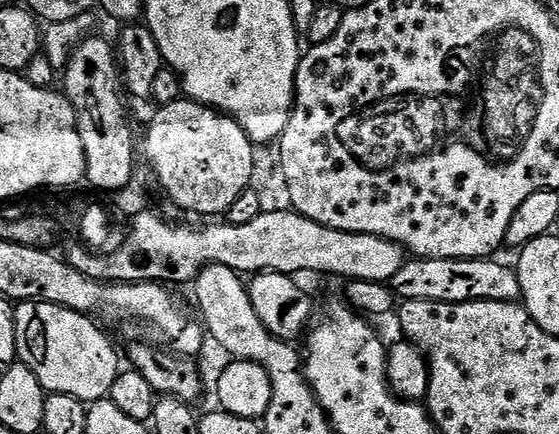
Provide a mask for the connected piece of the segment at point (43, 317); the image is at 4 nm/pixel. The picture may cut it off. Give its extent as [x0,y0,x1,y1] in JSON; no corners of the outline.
[16,300,121,402]

